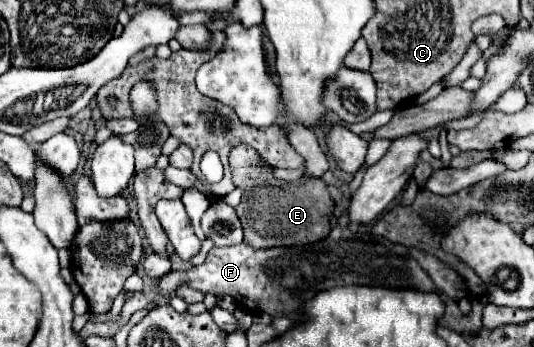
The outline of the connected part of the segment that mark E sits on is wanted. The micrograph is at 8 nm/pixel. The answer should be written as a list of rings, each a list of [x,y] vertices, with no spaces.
[[[239,145],[235,151],[231,151],[229,165],[231,165],[231,171],[233,171],[235,187],[245,189],[245,197],[237,205],[237,213],[239,213],[239,219],[243,223],[247,245],[255,245],[255,249],[281,247],[281,245],[293,247],[293,245],[315,243],[315,241],[321,241],[329,235],[331,217],[333,217],[333,211],[335,211],[335,201],[331,199],[331,193],[329,193],[323,179],[311,177],[307,181],[297,181],[297,183],[287,183],[287,181],[273,179],[271,177],[273,169],[267,167],[267,165],[259,165],[259,155],[251,147],[243,147],[243,145]]]

